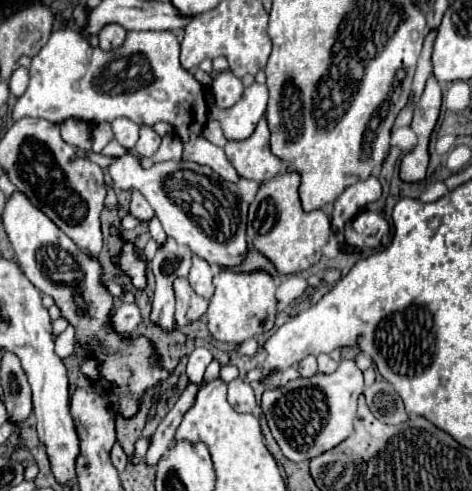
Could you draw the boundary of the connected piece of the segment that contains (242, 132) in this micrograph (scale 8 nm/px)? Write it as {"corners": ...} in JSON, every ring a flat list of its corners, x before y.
{"corners":[[254,83,244,89,242,99,230,109,218,109,214,113,216,121,222,125,226,139,246,139,254,133,256,123,266,111,268,89,262,83]]}

